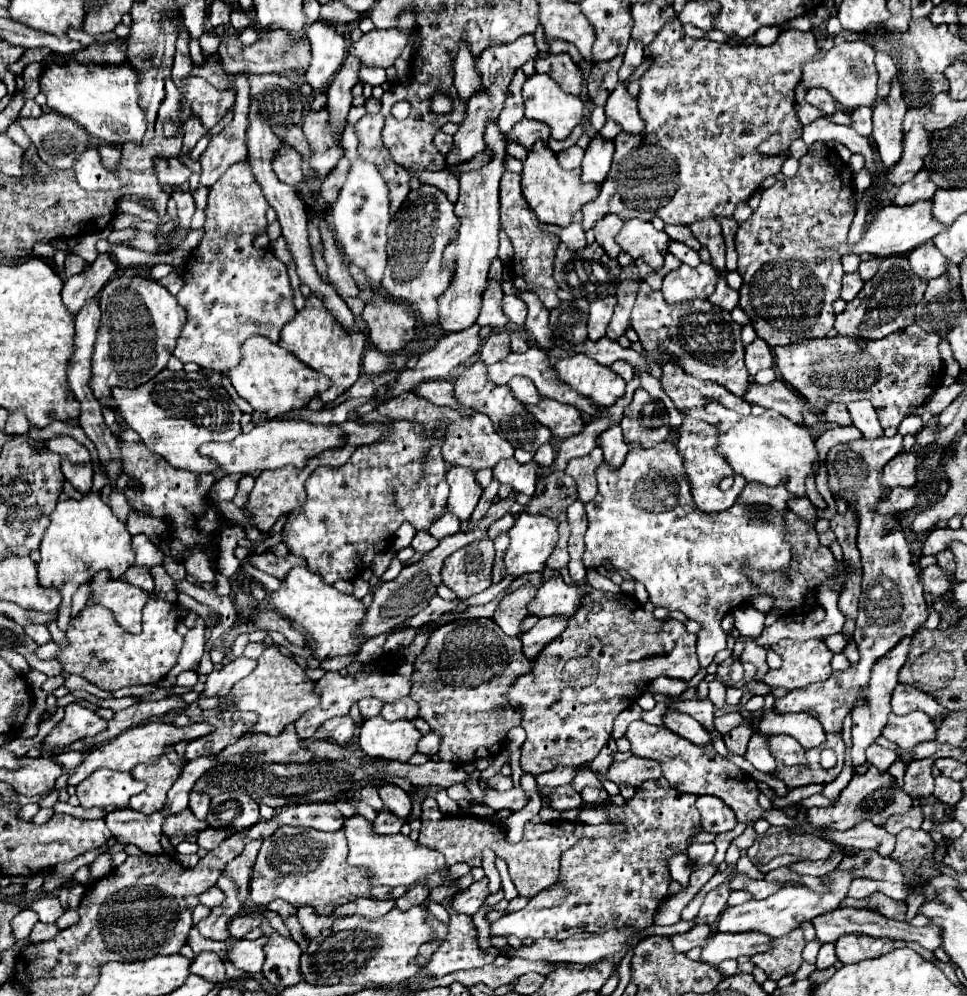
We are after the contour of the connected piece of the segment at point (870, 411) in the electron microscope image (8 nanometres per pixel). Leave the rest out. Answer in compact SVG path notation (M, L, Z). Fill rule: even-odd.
M866 400L850 402L848 412L854 420L854 426L864 434L866 440L874 440L884 434L884 428L880 426L876 410L874 410L874 406L870 406L870 402L866 402Z

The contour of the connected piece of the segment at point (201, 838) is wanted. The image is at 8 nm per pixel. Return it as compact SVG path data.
M206 828L202 834L198 834L198 846L206 848L206 850L214 850L220 842L224 842L226 838L230 838L230 834L234 834L236 830L216 830L216 828Z

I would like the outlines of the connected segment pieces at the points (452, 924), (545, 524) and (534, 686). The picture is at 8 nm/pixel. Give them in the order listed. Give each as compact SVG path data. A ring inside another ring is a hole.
M450 914L446 938L442 940L442 946L438 946L434 958L430 958L430 962L422 968L420 976L442 978L456 970L480 968L492 964L502 954L502 950L494 946L480 950L474 938L476 938L476 926L472 924L472 916Z
M520 514L516 524L508 532L510 536L510 548L504 556L506 572L512 576L522 576L528 572L544 572L546 560L552 554L556 542L558 542L558 520L556 518L544 518L544 514Z
M590 596L584 598L580 610L576 610L570 620L568 628L562 638L552 640L536 658L534 668L530 674L520 676L516 684L510 688L510 702L522 710L522 726L526 726L526 742L522 746L522 770L530 774L550 772L556 766L580 766L592 762L602 746L608 742L612 732L614 718L630 708L640 692L648 688L648 684L658 676L670 676L678 680L692 680L694 674L700 670L696 658L696 636L688 634L682 622L668 620L668 622L654 622L650 638L646 632L640 632L642 616L640 606L636 604L634 596L612 596L604 598L602 602L592 602Z

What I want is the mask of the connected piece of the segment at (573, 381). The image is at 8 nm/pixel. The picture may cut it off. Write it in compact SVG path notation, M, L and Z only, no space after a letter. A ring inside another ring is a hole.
M586 354L568 356L554 364L558 378L570 384L574 390L586 394L600 406L612 406L618 398L624 396L626 382L612 368L586 358Z

